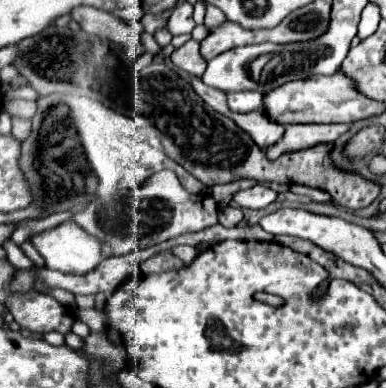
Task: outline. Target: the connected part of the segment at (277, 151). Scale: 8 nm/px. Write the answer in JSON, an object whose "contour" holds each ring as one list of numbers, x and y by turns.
{"contour":[[287,124,285,140,277,144,277,148,269,148,267,158,277,160,289,148,309,148,313,144,335,142,341,134,345,134,353,124]]}

